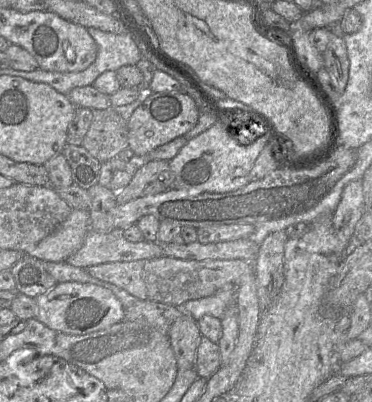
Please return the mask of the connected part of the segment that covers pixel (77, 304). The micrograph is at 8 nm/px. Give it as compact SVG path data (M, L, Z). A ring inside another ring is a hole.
M80 282L57 283L47 293L35 297L36 319L50 329L71 334L83 335L108 328L125 318L125 308L114 293L100 285Z

